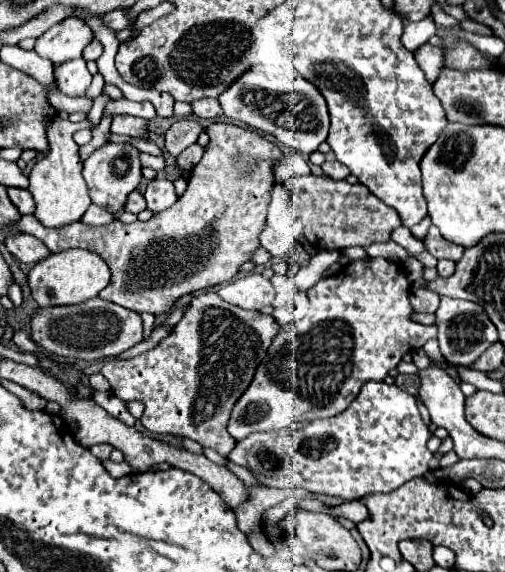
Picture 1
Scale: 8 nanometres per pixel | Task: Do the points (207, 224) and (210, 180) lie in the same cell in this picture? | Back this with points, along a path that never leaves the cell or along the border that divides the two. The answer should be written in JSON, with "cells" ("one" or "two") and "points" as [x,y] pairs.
{"cells":"one","points":[[210,214],[217,209]]}

